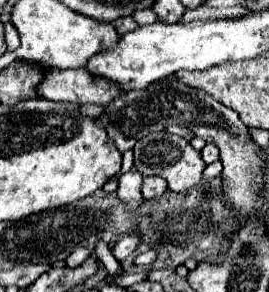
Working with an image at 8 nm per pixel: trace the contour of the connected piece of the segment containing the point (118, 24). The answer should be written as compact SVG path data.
M132 16L118 18L112 24L116 27L116 30L120 35L134 31L138 28L138 24L132 19Z

